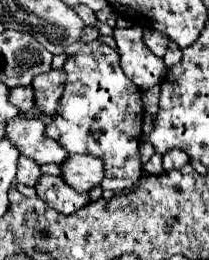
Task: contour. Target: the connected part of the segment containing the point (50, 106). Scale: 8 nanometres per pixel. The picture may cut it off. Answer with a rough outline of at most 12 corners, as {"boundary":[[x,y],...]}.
{"boundary":[[47,71],[31,81],[35,107],[53,115],[63,95],[65,71]]}

